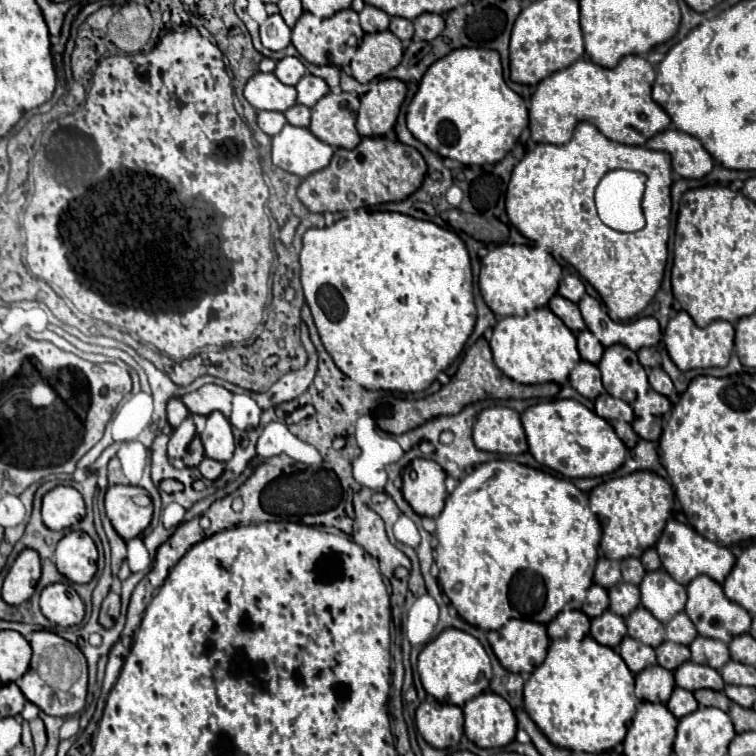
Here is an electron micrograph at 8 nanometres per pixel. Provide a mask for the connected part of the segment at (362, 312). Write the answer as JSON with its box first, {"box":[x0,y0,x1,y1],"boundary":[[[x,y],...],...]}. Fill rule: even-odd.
{"box":[300,211,476,393],"boundary":[[[358,211],[352,217],[344,217],[336,221],[332,227],[324,229],[310,229],[304,235],[304,247],[300,251],[300,279],[304,287],[306,303],[312,311],[316,329],[320,333],[320,339],[334,359],[336,367],[370,391],[402,391],[402,393],[418,393],[430,387],[430,383],[436,379],[440,371],[444,371],[464,349],[468,337],[474,331],[476,325],[476,307],[474,307],[474,285],[472,285],[472,269],[470,269],[470,257],[466,251],[466,245],[462,239],[448,229],[438,227],[430,221],[420,221],[402,213],[388,213],[388,211]]]}

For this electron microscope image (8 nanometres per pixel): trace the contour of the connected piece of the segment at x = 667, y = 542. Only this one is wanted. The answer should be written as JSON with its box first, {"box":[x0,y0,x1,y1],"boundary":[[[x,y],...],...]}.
{"box":[656,519,736,585],"boundary":[[[670,519],[666,523],[666,529],[656,545],[656,551],[660,555],[662,567],[670,573],[672,579],[680,581],[680,585],[688,585],[698,575],[708,575],[716,583],[724,583],[724,577],[730,573],[736,557],[730,553],[728,547],[716,545],[714,541],[708,541],[706,537],[698,535],[694,529],[690,529],[684,523],[678,523],[676,519]]]}

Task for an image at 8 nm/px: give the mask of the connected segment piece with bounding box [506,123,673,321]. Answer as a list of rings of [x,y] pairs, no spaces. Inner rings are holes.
[[[578,123],[568,143],[540,143],[514,167],[506,191],[506,213],[524,237],[570,263],[584,282],[584,291],[586,282],[598,291],[611,319],[628,321],[642,313],[662,283],[668,259],[672,184],[668,153],[610,141],[592,123]],[[614,169],[630,169],[648,177],[642,203],[646,227],[636,233],[614,231],[596,213],[596,185]]]

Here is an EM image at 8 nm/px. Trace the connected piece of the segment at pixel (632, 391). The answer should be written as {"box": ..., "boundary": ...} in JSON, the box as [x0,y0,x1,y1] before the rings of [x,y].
{"box":[598,345,648,403],"boundary":[[[612,345],[604,349],[604,357],[598,363],[602,373],[604,389],[622,401],[634,403],[638,389],[648,389],[648,377],[644,367],[638,363],[634,351],[622,345]]]}

